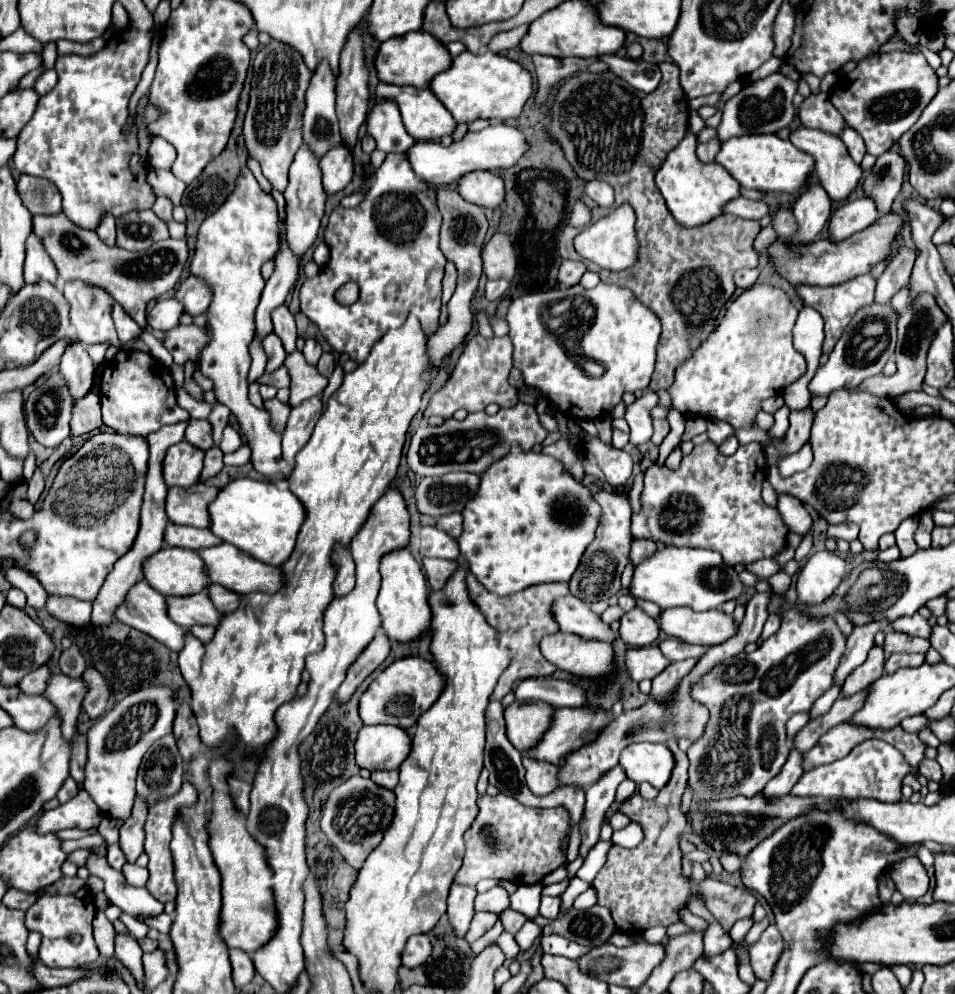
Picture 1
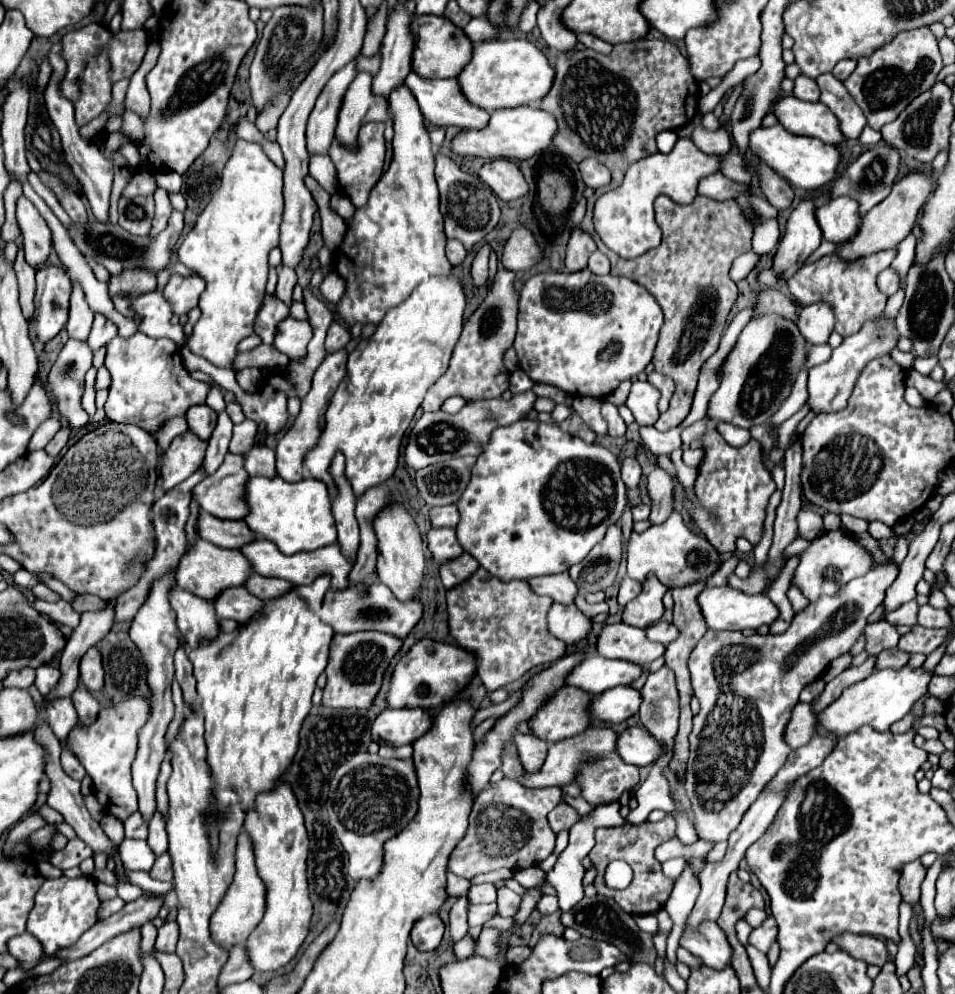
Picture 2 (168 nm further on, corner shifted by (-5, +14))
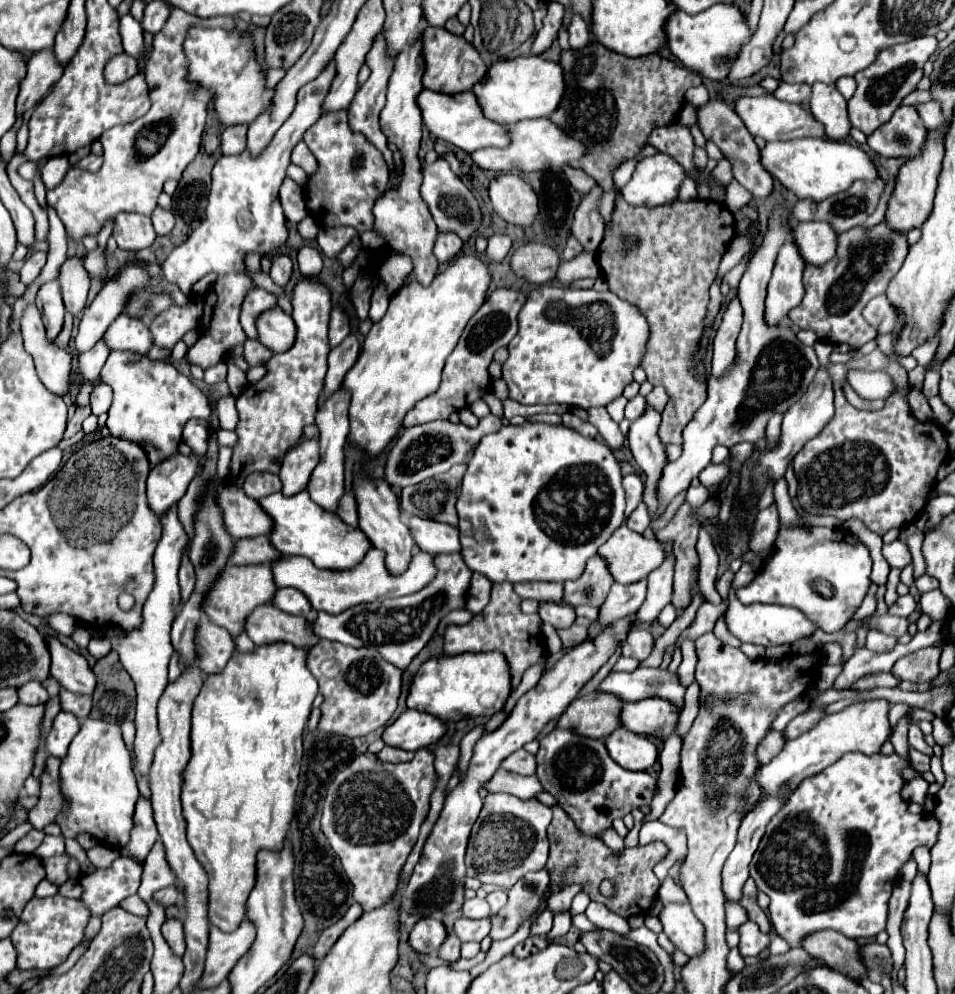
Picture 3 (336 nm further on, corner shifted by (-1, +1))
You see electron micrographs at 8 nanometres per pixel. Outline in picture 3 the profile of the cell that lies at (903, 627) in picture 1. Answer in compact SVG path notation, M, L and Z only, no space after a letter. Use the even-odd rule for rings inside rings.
M871 630L867 634L865 648L871 650L871 652L889 652L895 644L897 644L897 638L891 638L891 636L885 636L885 634L877 632L877 630Z

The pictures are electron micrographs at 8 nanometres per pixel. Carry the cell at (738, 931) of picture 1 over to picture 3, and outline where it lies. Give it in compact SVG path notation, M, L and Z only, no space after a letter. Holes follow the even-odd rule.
M731 948L729 954L727 954L727 970L729 972L739 972L743 966L745 964L743 964L743 958L741 958L739 950L737 948Z

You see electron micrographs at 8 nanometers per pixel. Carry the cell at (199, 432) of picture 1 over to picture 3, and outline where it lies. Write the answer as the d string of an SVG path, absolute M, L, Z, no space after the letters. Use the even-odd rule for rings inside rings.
M189 420L183 430L183 442L193 450L193 454L203 456L207 450L209 440L209 426L201 420Z

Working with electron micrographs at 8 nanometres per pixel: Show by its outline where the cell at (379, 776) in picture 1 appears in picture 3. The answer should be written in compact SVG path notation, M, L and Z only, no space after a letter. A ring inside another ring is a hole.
M385 746L377 756L381 762L409 762L415 756L415 752L407 752L395 746Z

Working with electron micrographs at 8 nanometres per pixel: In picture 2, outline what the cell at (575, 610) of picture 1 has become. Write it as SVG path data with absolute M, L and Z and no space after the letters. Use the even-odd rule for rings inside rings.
M569 573L533 577L533 579L529 579L529 583L537 595L547 595L553 599L553 603L561 603L561 605L571 605L579 593L579 589L577 589L575 581L569 577Z

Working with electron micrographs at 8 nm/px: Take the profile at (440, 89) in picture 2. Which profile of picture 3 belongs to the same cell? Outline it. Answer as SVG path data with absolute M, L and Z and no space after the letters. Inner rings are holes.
M423 90L419 94L417 102L419 102L419 108L423 112L423 122L425 122L427 130L431 134L435 134L439 140L445 140L447 144L453 144L453 146L461 148L467 154L479 150L479 148L489 148L489 146L505 148L511 142L509 140L509 132L507 132L505 126L485 118L483 110L479 108L477 98L475 98L475 94L471 90L453 94L453 96L431 92L431 90Z

